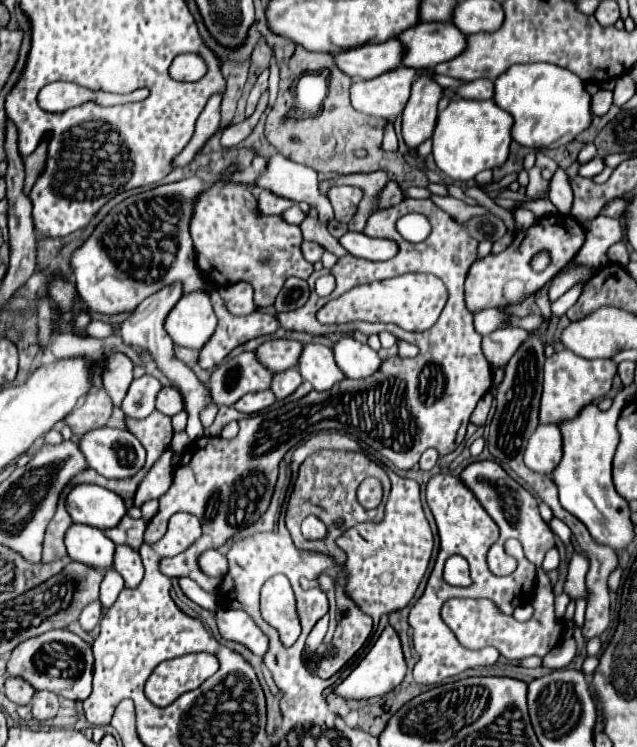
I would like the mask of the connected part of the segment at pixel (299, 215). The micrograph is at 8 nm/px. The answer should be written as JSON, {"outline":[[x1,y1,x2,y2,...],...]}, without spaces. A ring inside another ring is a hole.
{"outline":[[293,206,289,210,283,212,283,218,289,222,289,224,301,224,305,220,305,212,299,208,299,206]]}

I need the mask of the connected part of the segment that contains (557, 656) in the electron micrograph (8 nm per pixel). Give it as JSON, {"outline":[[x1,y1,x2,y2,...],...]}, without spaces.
{"outline":[[567,638,563,640,561,644,557,644,545,658,543,658,543,664,547,668,565,668,571,664,571,660,575,658,577,654,577,646,575,646,575,640,573,638]]}

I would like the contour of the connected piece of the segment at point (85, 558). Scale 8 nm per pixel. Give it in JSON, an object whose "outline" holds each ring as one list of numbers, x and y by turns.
{"outline":[[73,524,65,534,69,558,95,570,109,570,113,564,115,544,101,530]]}

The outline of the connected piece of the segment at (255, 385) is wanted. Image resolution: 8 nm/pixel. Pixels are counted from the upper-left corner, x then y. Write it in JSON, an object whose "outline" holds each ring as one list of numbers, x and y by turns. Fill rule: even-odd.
{"outline":[[243,352,221,362,209,378,213,402,233,406,241,396,257,390,267,390,273,380,273,370,263,366,253,352]]}

